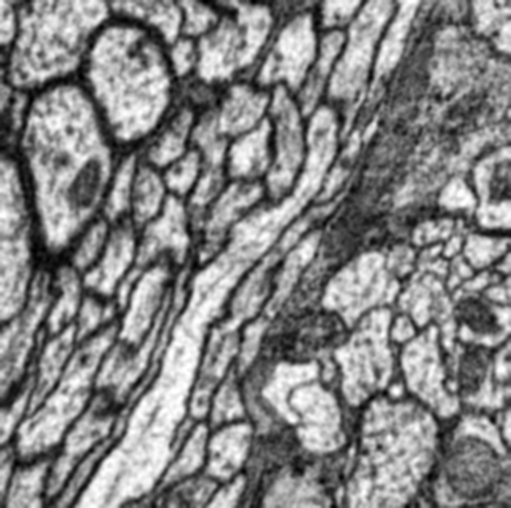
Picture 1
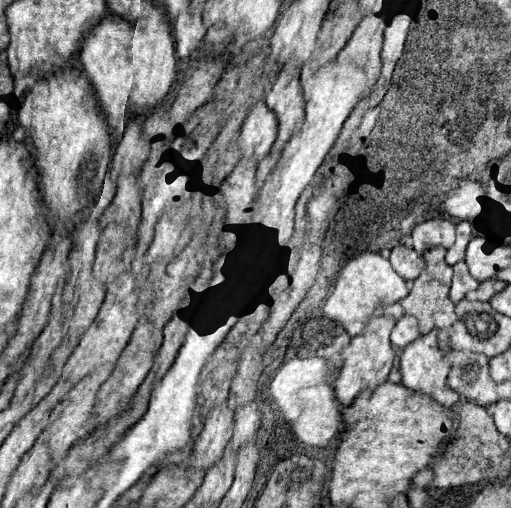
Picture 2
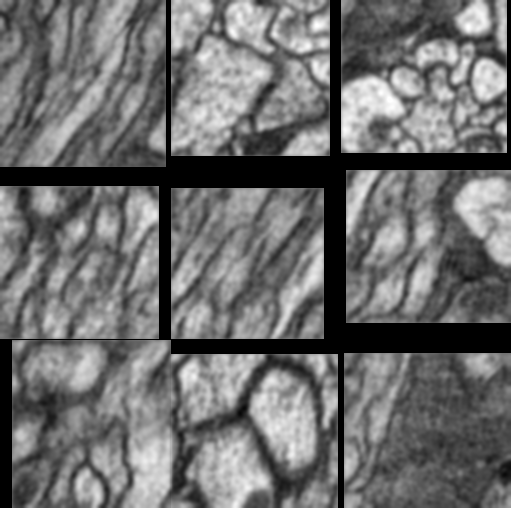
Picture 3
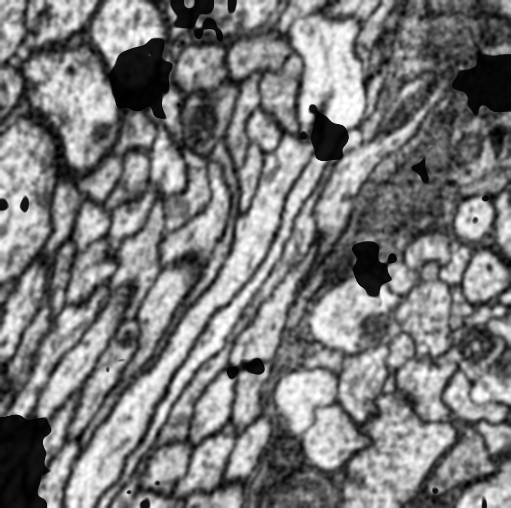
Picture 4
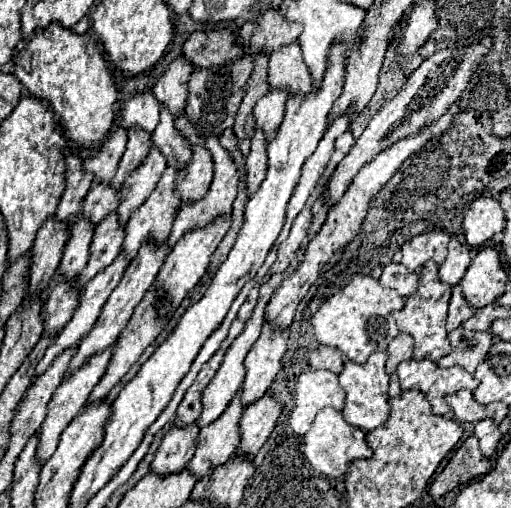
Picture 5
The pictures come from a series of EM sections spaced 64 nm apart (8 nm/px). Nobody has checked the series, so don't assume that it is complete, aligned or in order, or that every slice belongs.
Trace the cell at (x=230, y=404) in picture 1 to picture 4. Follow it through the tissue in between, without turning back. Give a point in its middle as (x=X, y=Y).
(x=257, y=344)

